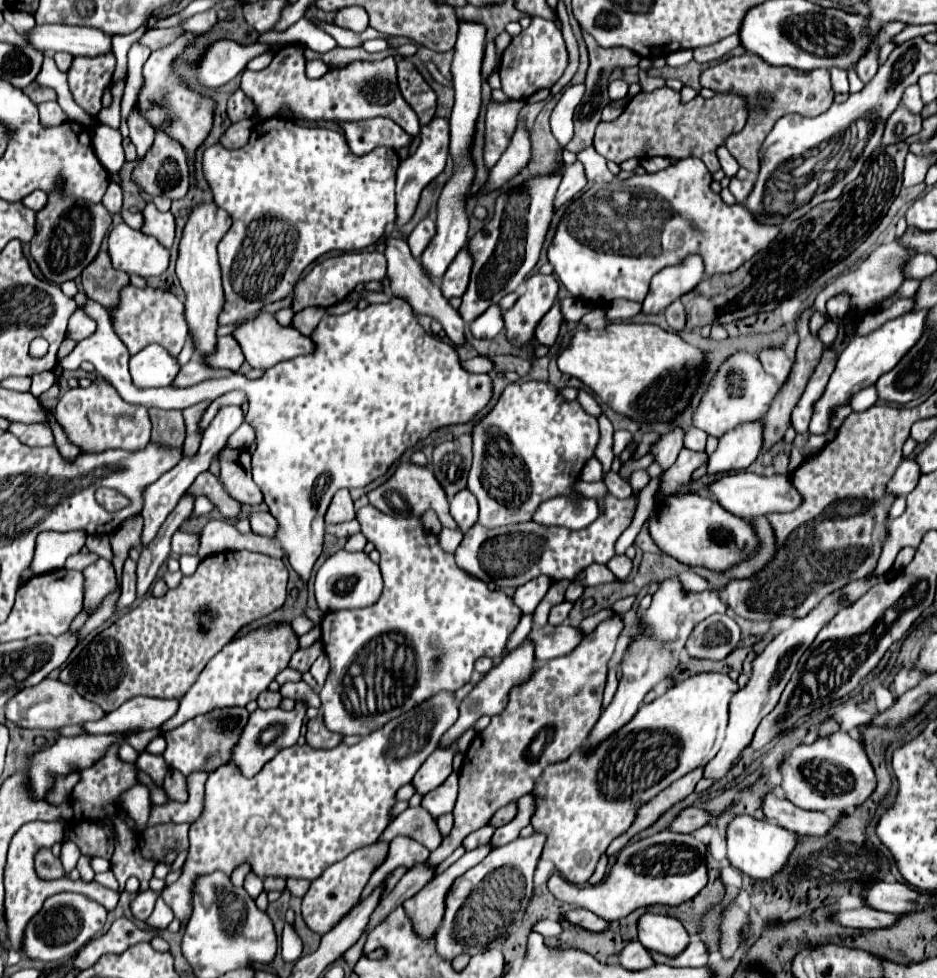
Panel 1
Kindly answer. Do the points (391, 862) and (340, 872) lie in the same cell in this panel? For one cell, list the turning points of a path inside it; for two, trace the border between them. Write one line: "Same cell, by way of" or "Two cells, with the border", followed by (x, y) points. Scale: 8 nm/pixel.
Two cells, with the border (357, 904), (363, 892), (363, 889), (369, 882), (369, 879), (372, 877), (372, 874), (385, 862), (386, 856), (388, 855), (389, 844)

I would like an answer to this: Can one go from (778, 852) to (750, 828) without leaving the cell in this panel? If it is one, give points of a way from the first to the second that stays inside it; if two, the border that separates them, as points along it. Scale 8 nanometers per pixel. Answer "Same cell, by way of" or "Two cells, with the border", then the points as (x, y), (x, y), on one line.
Same cell, by way of (762, 842)

